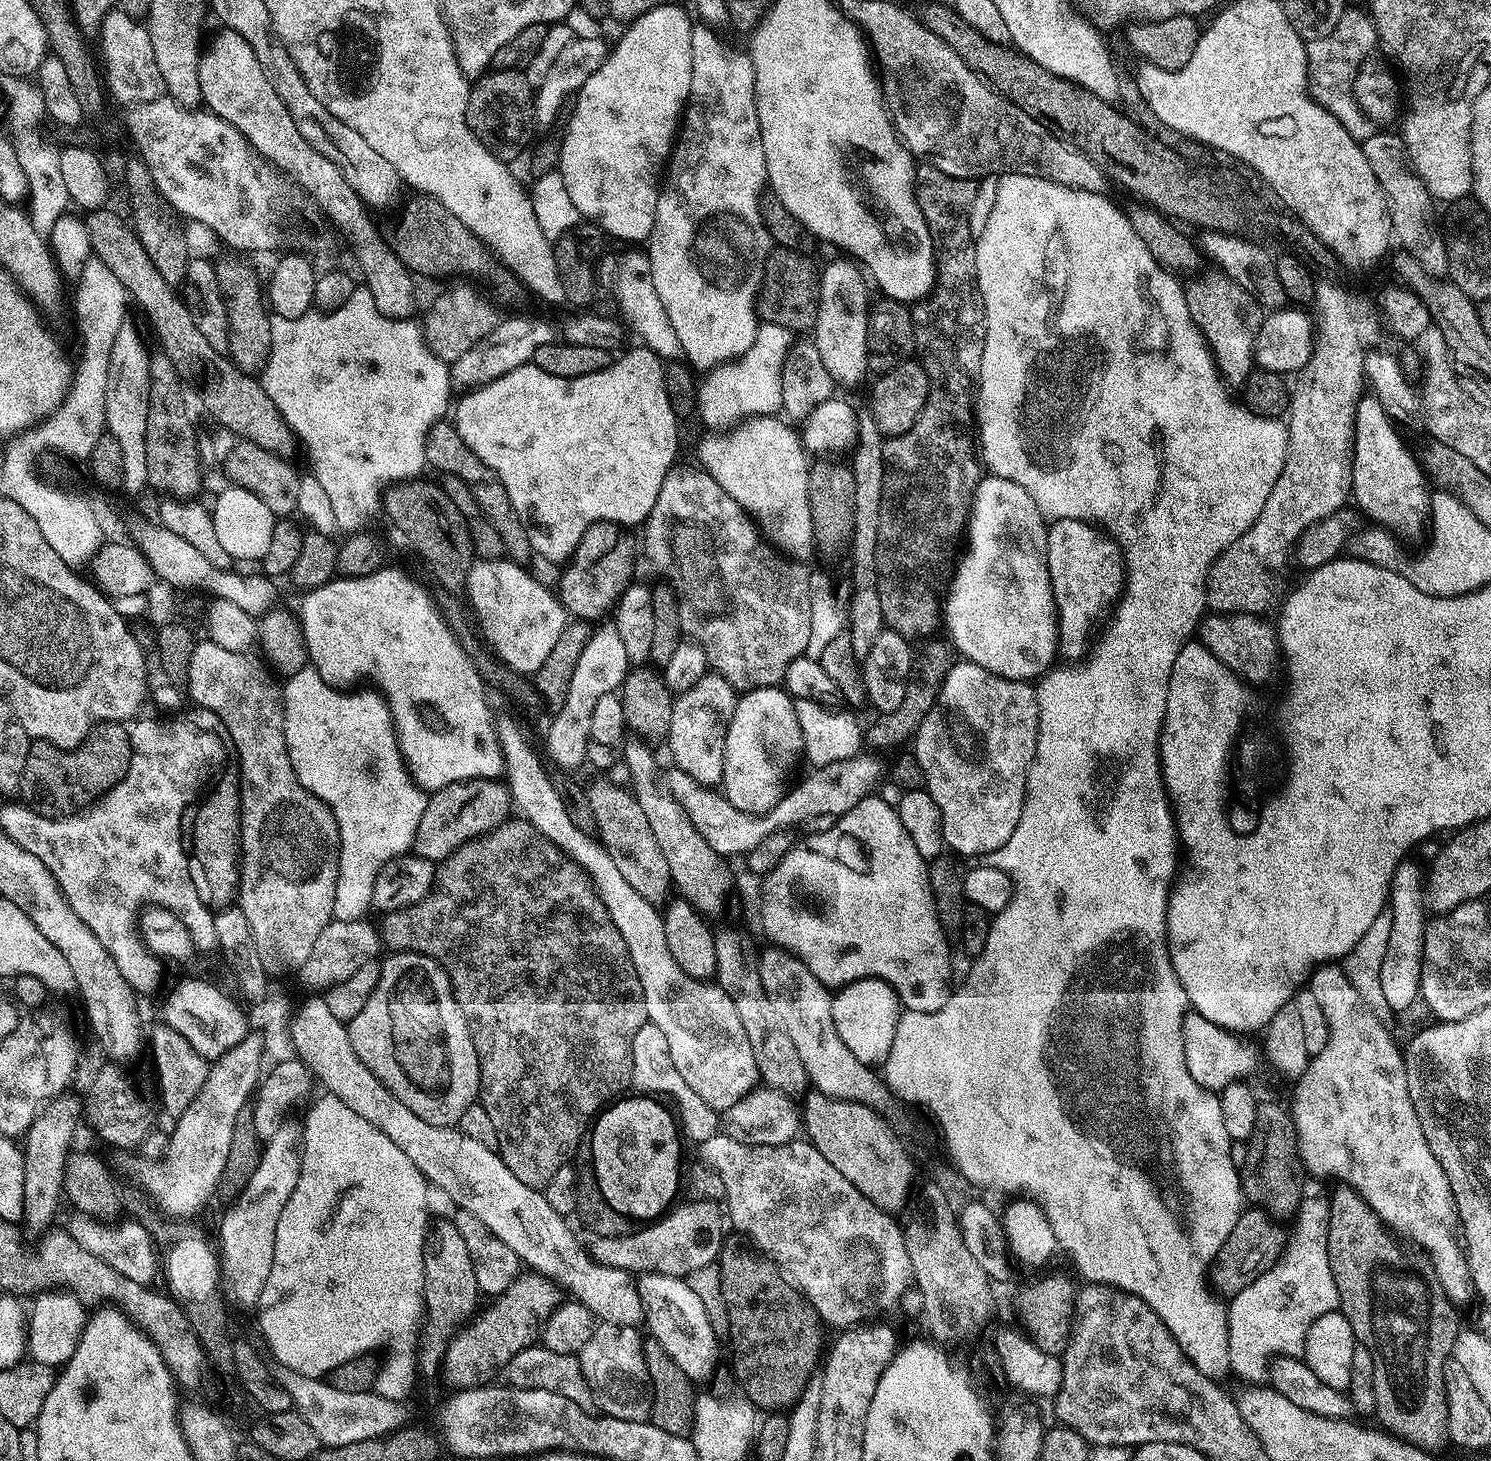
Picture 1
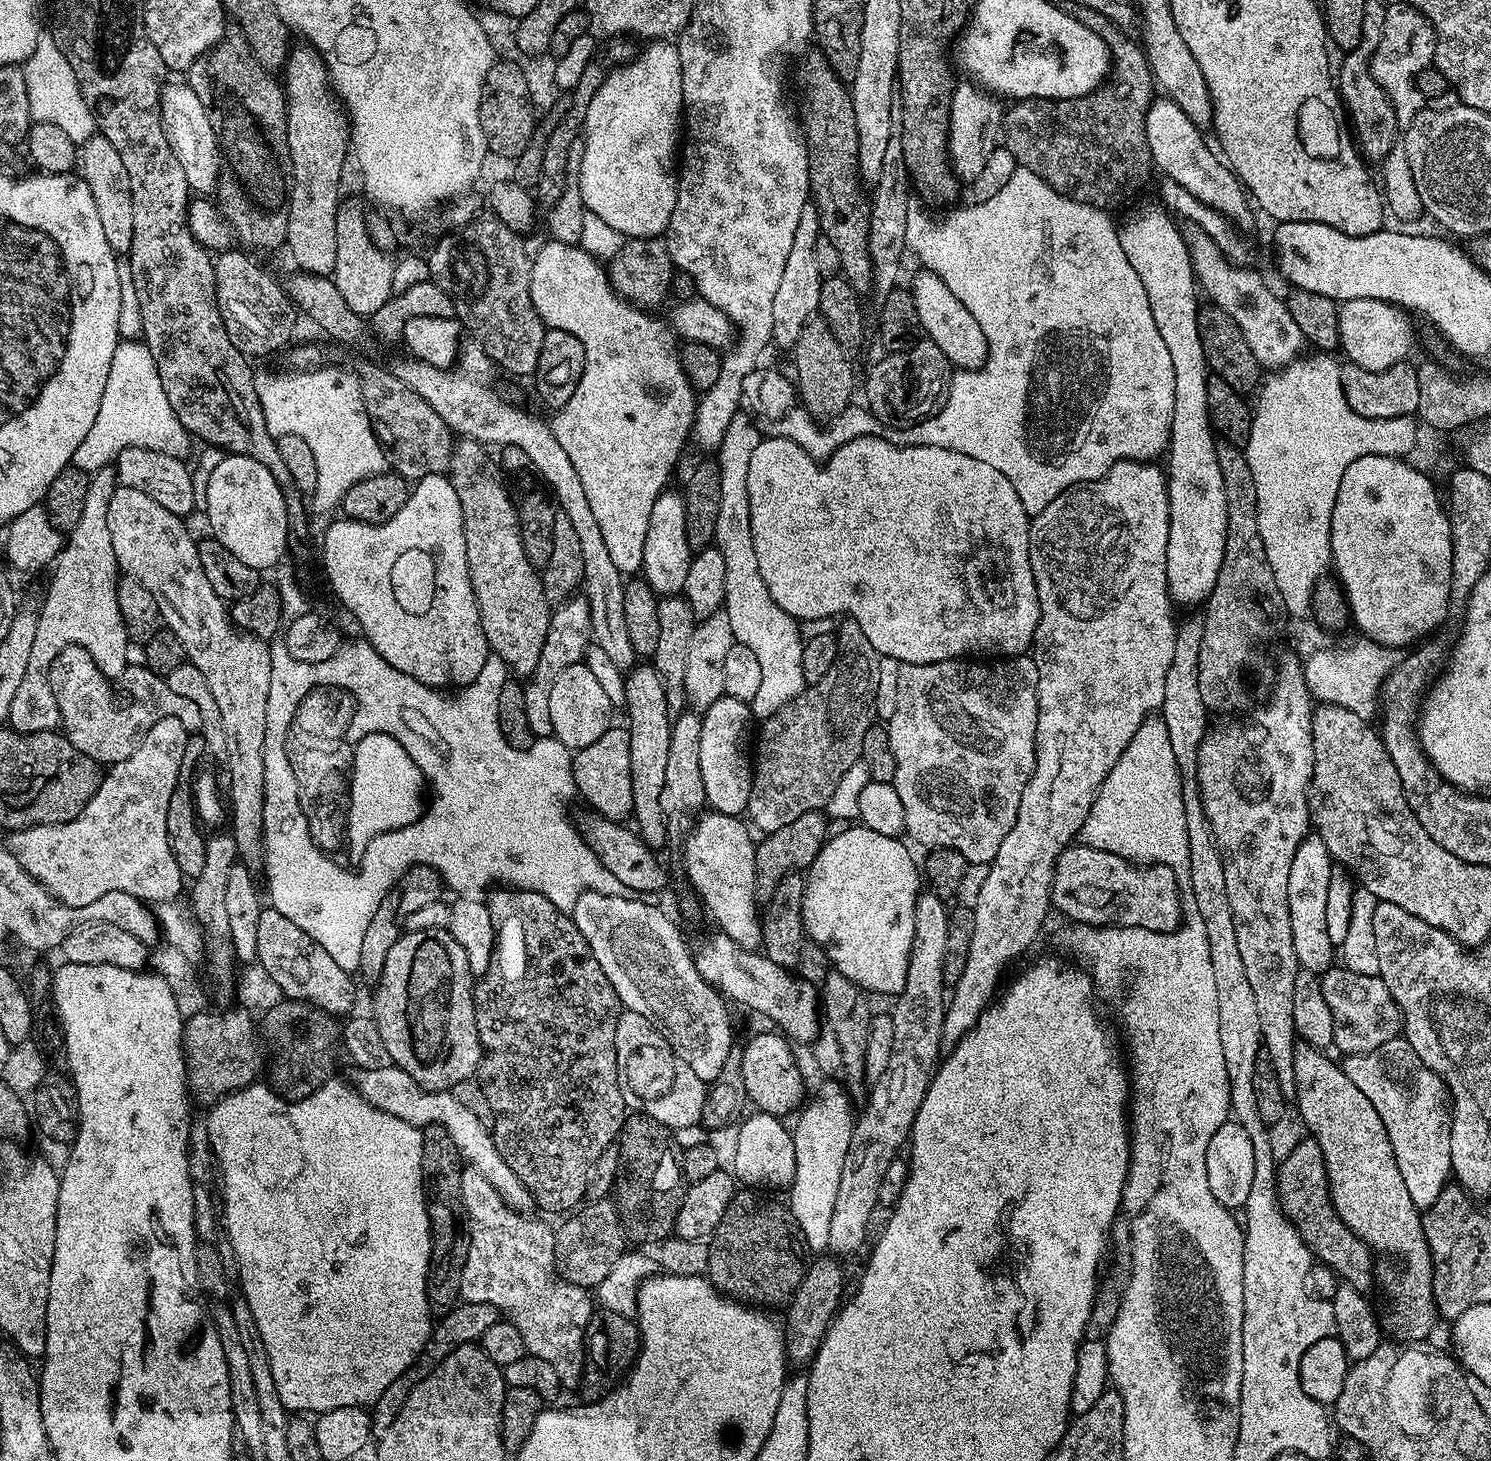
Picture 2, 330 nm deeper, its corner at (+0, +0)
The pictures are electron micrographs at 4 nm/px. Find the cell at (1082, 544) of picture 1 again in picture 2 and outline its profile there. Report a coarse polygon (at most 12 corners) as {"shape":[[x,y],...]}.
{"shape":[[1119,460],[1031,517],[1036,765],[976,892],[944,1044],[1050,913],[1177,617],[1168,482]]}

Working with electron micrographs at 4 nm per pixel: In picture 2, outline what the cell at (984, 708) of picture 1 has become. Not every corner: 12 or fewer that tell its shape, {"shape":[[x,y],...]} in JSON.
{"shape":[[1031,655],[901,664],[905,833],[987,866],[1036,765]]}

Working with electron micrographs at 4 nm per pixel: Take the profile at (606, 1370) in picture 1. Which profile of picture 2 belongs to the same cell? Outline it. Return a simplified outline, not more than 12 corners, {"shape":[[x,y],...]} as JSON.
{"shape":[[462,1174],[460,1300],[506,1314],[565,1389],[584,1374],[589,1289],[556,1233]]}

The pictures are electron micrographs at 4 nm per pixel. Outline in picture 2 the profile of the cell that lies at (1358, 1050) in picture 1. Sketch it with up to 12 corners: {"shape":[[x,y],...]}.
{"shape":[[1309,834],[1286,898],[1301,969],[1333,967],[1328,895],[1334,861]]}

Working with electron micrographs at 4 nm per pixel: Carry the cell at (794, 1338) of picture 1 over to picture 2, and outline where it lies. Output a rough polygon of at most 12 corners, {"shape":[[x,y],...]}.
{"shape":[[738,1190],[708,1244],[707,1279],[787,1305],[806,1269],[787,1203]]}

